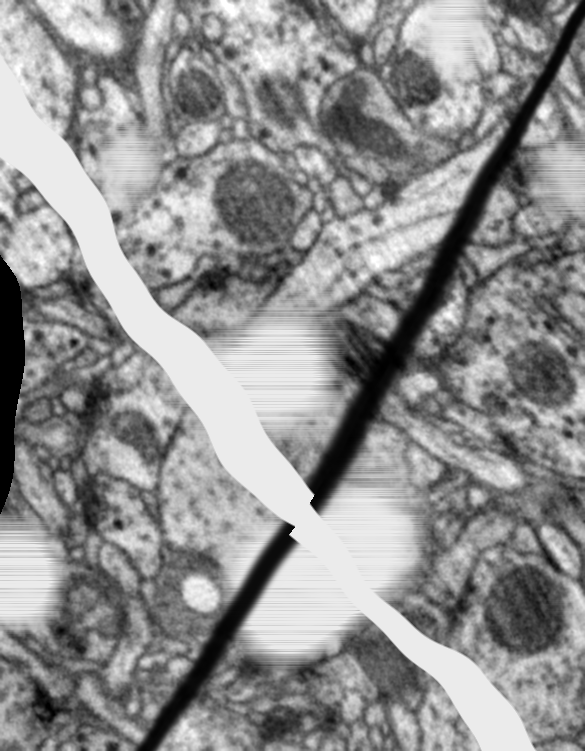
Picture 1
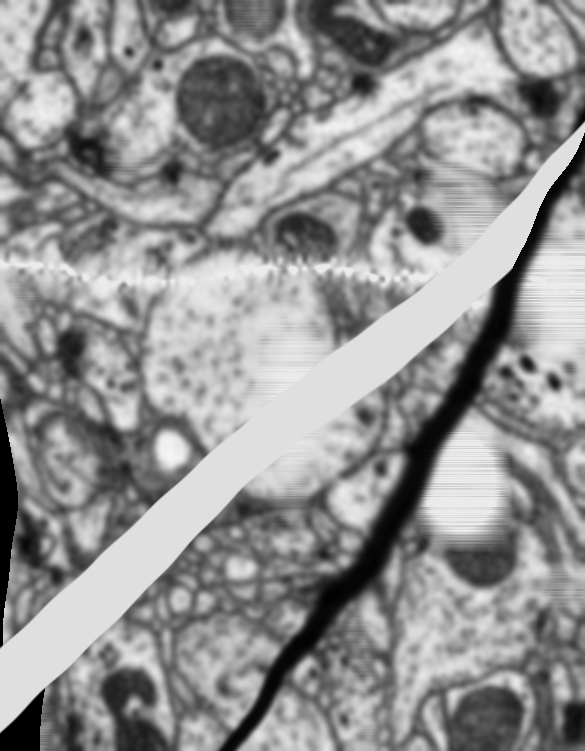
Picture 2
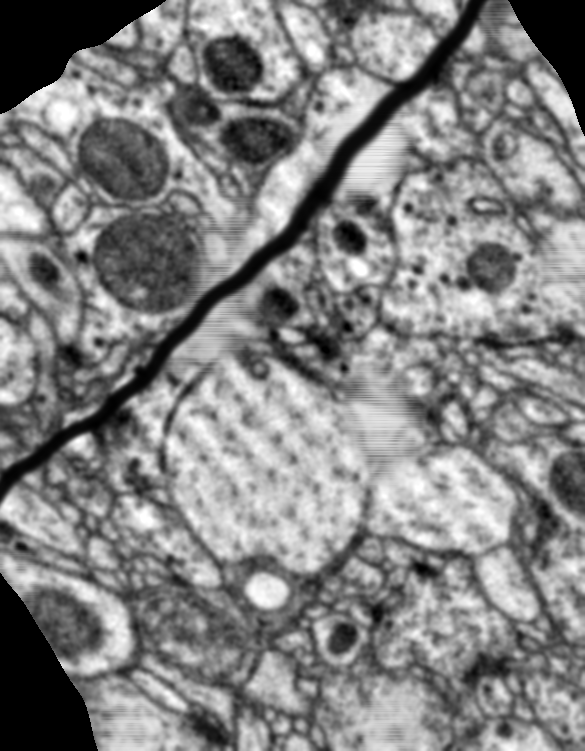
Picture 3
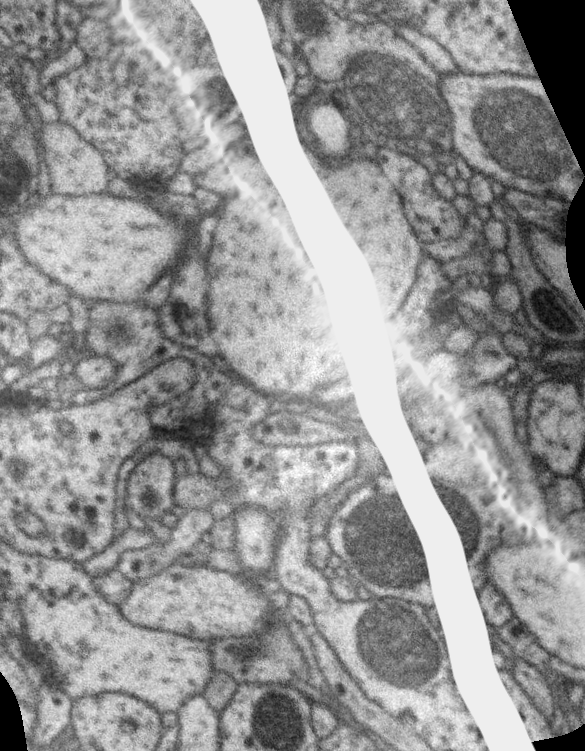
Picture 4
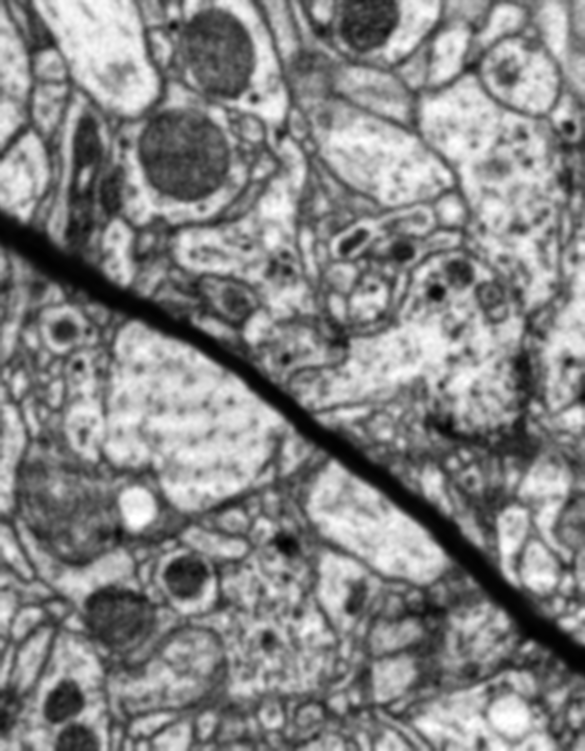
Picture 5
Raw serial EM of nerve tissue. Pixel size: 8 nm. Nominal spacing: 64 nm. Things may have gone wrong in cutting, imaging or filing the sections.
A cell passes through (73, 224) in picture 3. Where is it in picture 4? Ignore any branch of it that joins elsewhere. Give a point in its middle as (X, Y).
(495, 609)

